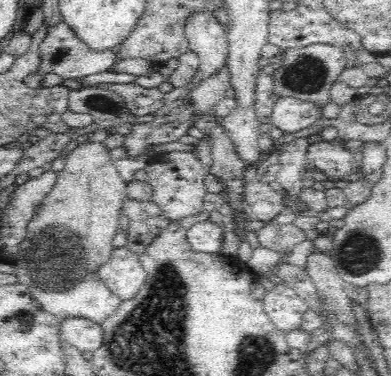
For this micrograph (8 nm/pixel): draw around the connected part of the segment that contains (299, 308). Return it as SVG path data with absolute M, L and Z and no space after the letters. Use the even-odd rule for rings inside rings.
M269 285L263 305L275 327L290 334L300 328L303 314L307 311L304 300L286 285Z

